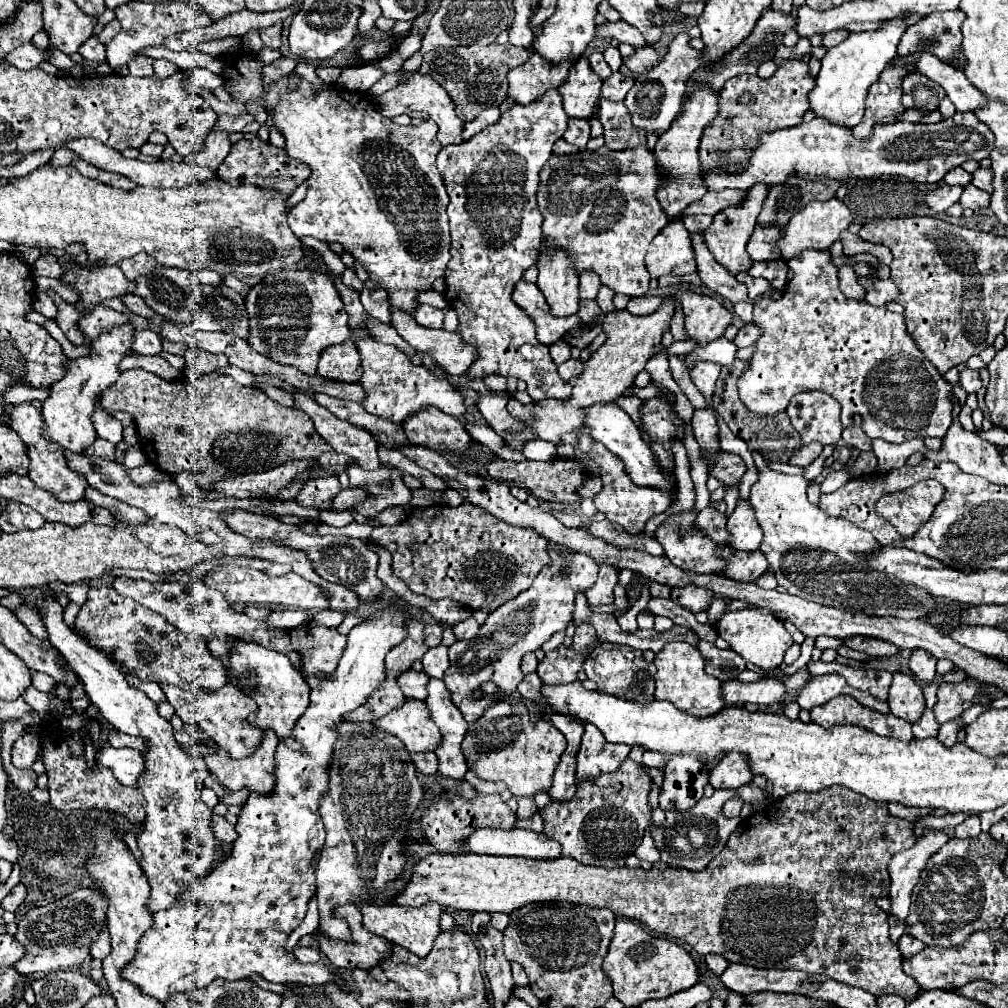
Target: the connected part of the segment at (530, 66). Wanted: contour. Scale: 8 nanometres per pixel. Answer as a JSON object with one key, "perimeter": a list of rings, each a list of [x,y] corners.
{"perimeter":[[[533,52],[525,64],[509,70],[507,96],[513,98],[515,104],[531,104],[537,96],[545,94],[547,90],[559,88],[561,82],[565,82],[569,66],[571,64],[563,64],[557,70],[545,68],[545,64],[541,64],[541,56]]]}

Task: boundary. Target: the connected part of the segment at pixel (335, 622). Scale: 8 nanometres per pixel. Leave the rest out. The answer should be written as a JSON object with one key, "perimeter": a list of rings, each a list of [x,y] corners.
{"perimeter":[[[319,610],[313,614],[313,620],[323,624],[323,626],[329,626],[329,628],[337,628],[341,622],[343,622],[345,614],[343,612],[335,612],[335,610]]]}

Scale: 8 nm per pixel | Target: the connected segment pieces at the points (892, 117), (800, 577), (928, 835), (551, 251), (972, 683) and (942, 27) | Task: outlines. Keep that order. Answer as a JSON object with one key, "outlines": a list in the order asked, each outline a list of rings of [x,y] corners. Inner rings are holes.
{"outlines":[[[[885,68],[881,72],[877,84],[869,88],[863,120],[851,130],[853,138],[869,140],[877,124],[897,122],[897,116],[905,112],[905,106],[901,104],[901,90],[899,90],[901,76],[909,74],[911,70],[913,68]]],[[[752,451],[754,463],[757,464],[757,482],[751,486],[751,506],[755,508],[755,518],[765,532],[765,538],[759,550],[769,560],[771,570],[781,588],[789,594],[805,596],[805,600],[817,600],[819,604],[833,608],[849,608],[853,612],[869,612],[875,616],[897,616],[897,618],[923,618],[935,608],[935,598],[919,588],[909,588],[899,580],[885,578],[881,572],[865,572],[867,566],[855,558],[855,554],[869,554],[879,548],[879,542],[863,528],[857,528],[849,520],[833,518],[821,512],[815,504],[807,500],[807,480],[803,476],[787,476],[783,472],[775,472],[767,466],[765,458],[757,451]]],[[[929,830],[923,836],[917,838],[917,844],[897,852],[897,856],[889,862],[889,900],[891,900],[891,912],[905,920],[909,912],[909,896],[913,886],[919,882],[921,872],[925,870],[927,860],[931,854],[935,854],[943,844],[947,844],[949,836],[941,830]]],[[[545,246],[545,250],[539,254],[537,268],[537,286],[553,310],[553,316],[575,314],[579,302],[579,274],[569,260],[569,252],[559,246]]],[[[967,678],[959,684],[941,684],[937,690],[937,704],[933,706],[937,724],[945,724],[951,718],[961,716],[975,702],[989,702],[989,698],[979,694],[981,682]]],[[[933,12],[909,26],[897,46],[899,56],[929,52],[945,62],[955,62],[961,52],[961,24],[965,12]]]]}

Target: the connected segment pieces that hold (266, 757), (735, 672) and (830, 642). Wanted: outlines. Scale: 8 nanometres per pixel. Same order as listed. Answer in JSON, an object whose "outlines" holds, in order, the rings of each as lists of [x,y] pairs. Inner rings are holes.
{"outlines":[[[[267,729],[263,732],[263,738],[257,750],[251,756],[242,759],[233,759],[225,750],[215,748],[213,744],[207,744],[215,752],[207,752],[203,760],[209,772],[215,774],[227,790],[249,788],[259,794],[270,794],[275,785],[274,755],[278,741],[275,732]],[[265,732],[269,732],[269,740],[265,740]],[[249,784],[255,784],[255,786],[249,786]]],[[[701,640],[697,648],[701,648],[701,656],[705,658],[705,672],[721,682],[733,680],[745,670],[745,660],[733,650],[719,650],[707,640]]],[[[819,636],[819,638],[815,640],[815,648],[819,648],[819,650],[825,650],[825,648],[837,650],[841,644],[843,644],[841,638],[831,638],[831,636]]]]}

